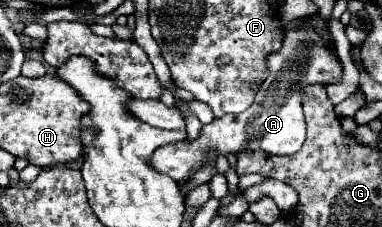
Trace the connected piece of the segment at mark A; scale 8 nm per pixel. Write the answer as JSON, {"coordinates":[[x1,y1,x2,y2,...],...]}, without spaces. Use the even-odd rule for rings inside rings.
{"coordinates":[[308,16,300,18,300,28,286,30,282,38,282,48,274,54,266,56,268,74,266,80,258,86,254,104,234,116,222,116,212,120,210,124,202,126,198,138,194,140,182,140,172,142,166,146,156,148,156,154,152,158,152,166,160,170,162,174,168,174,176,182,182,182,190,176,192,170,214,164,218,156,230,156,240,154,250,146,250,150,264,150,266,154,278,154,278,156,290,156,298,152,306,138,306,122,302,114,302,96,304,88,308,84,338,84,344,78,344,68,338,58,338,52,328,46,328,42,322,38,322,34,310,24]]}

